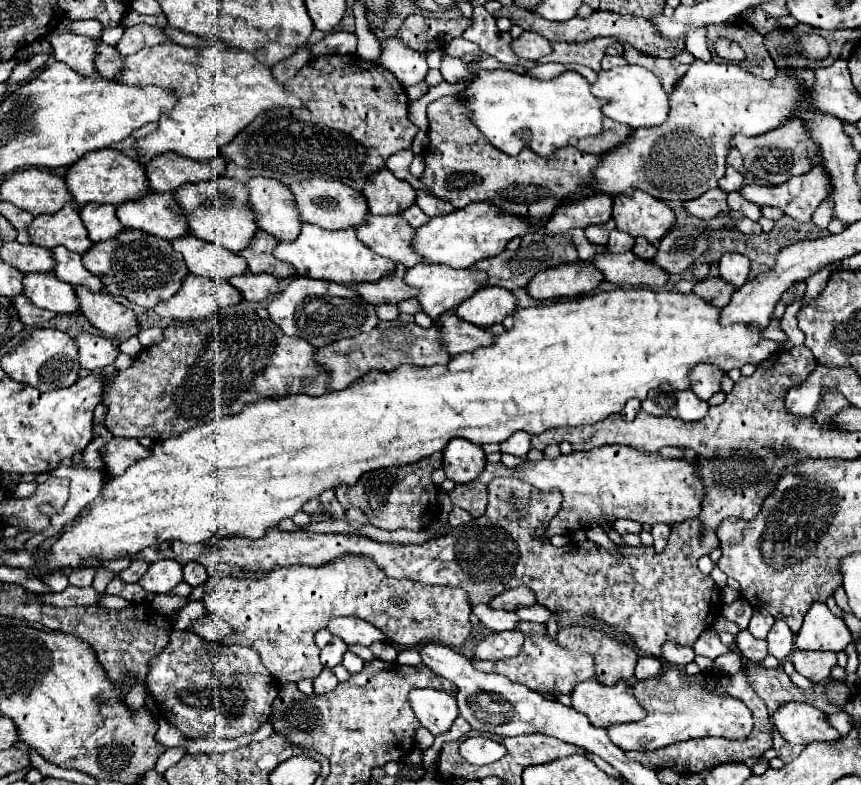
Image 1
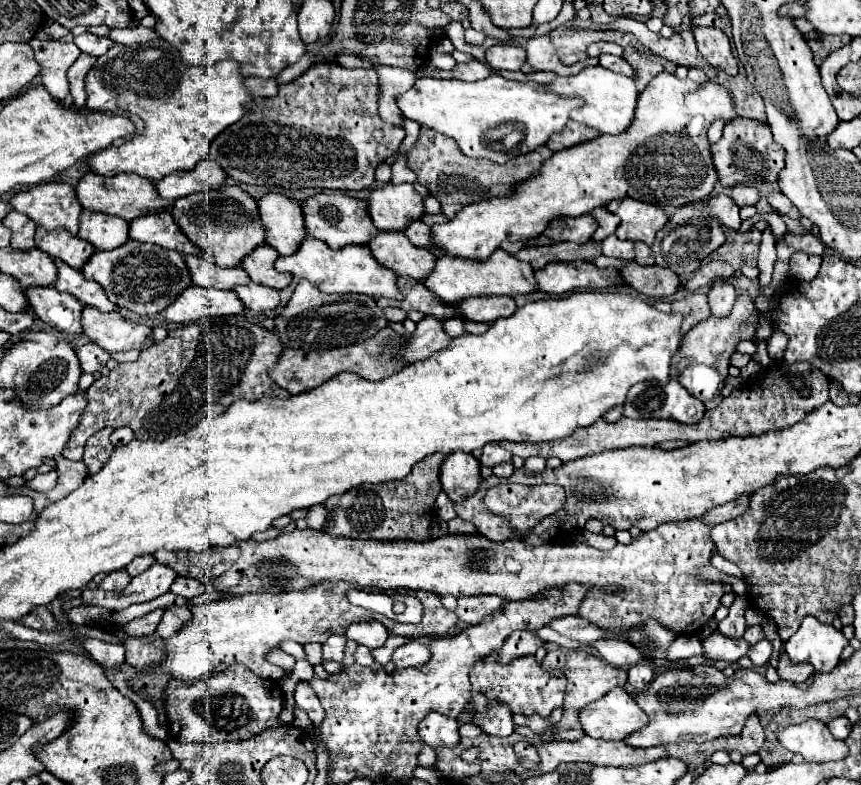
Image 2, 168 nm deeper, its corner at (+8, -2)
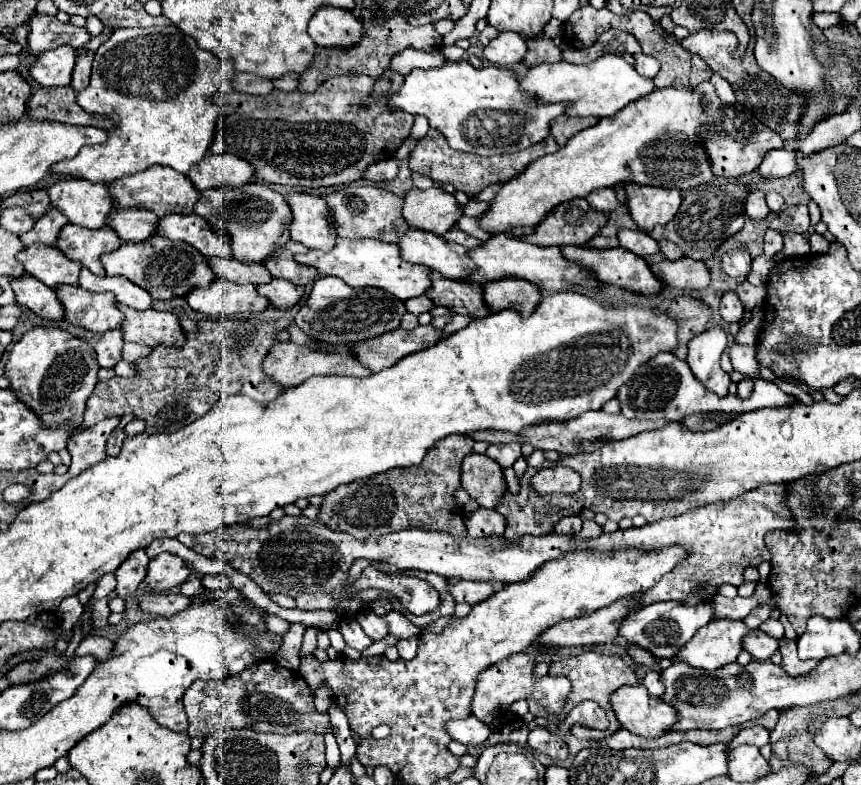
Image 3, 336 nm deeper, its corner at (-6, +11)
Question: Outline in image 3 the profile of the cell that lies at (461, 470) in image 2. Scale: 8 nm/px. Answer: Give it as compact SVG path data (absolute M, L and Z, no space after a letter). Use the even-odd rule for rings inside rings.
M468 454L462 462L462 488L482 506L494 508L506 494L504 472L486 454Z

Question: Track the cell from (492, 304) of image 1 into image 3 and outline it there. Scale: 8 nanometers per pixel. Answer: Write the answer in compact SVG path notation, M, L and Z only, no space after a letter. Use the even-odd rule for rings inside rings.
M500 278L484 284L484 300L492 312L508 308L522 316L530 316L542 300L542 290L528 280Z

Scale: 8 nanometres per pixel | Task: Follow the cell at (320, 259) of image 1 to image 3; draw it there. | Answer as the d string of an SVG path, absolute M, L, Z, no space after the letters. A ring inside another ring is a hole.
M338 238L336 246L330 252L310 250L304 256L296 256L296 262L304 266L314 266L320 274L326 274L326 276L338 276L352 288L366 288L366 286L382 288L394 294L396 298L400 298L402 302L406 302L408 298L426 294L426 290L432 286L430 270L426 266L402 260L398 244L376 242L374 238L366 238L366 240Z

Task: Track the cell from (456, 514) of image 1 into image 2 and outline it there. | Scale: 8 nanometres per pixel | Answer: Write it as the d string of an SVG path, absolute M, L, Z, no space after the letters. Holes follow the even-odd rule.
M454 517L454 519L448 521L448 531L450 531L450 533L474 533L476 527L474 527L472 523L466 523L466 521L460 519L460 517Z

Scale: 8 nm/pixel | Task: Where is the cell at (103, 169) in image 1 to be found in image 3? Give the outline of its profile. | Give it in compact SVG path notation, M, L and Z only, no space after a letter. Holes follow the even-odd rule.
M150 166L148 170L120 178L120 182L112 182L108 188L110 188L112 198L116 198L118 208L146 208L146 210L152 210L154 214L158 214L160 218L166 214L188 216L194 212L194 204L200 198L198 196L200 192L190 182L190 178L168 166Z

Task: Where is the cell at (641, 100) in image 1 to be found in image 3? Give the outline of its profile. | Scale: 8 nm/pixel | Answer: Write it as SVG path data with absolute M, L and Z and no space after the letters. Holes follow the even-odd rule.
M604 54L596 62L578 66L570 62L554 62L554 64L538 64L528 70L524 78L520 78L520 88L524 92L530 92L536 100L542 102L568 102L566 108L568 116L614 116L618 110L622 110L626 104L648 96L656 90L654 82L648 78L642 78L622 56L616 54Z

